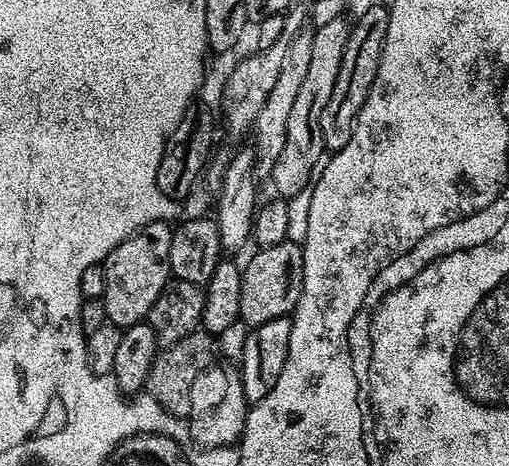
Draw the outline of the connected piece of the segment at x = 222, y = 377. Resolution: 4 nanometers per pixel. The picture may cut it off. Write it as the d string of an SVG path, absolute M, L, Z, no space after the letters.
M218 364L208 366L195 377L189 392L189 412L185 415L185 422L194 445L200 449L236 445L242 437L248 409L242 377Z

